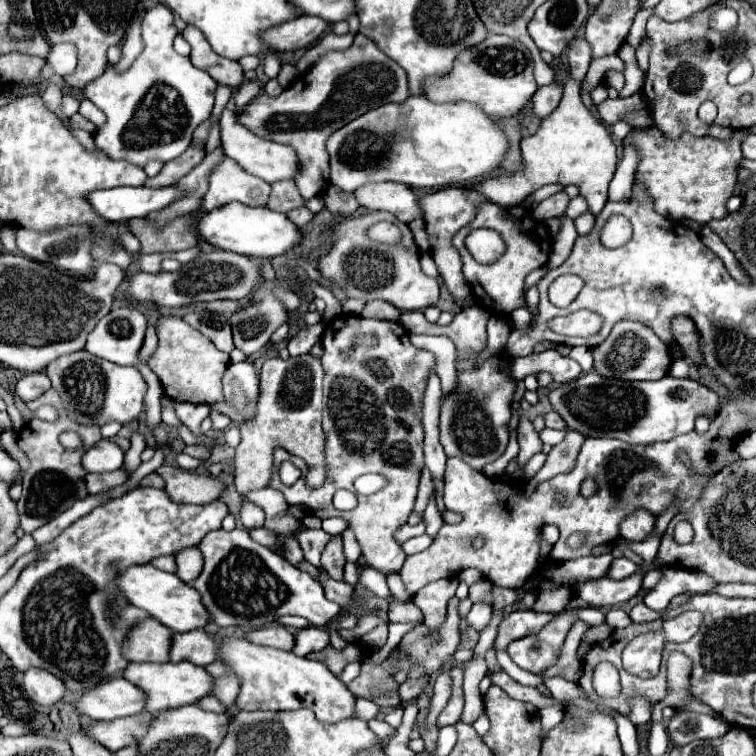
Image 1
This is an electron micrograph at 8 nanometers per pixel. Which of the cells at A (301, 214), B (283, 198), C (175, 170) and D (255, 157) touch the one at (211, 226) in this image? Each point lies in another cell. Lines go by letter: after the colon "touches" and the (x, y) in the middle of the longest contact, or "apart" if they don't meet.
A: touches (290, 221)
B: touches (274, 209)
C: apart
D: apart

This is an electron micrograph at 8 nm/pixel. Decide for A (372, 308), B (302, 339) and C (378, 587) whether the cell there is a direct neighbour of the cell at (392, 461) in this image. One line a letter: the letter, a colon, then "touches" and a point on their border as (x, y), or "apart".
A: touches (378, 319)
B: touches (322, 333)
C: touches (378, 570)

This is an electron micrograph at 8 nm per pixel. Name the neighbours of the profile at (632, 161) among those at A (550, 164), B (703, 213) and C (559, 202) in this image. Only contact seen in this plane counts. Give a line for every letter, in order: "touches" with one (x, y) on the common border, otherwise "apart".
A: touches (611, 178)
B: touches (639, 159)
C: apart

